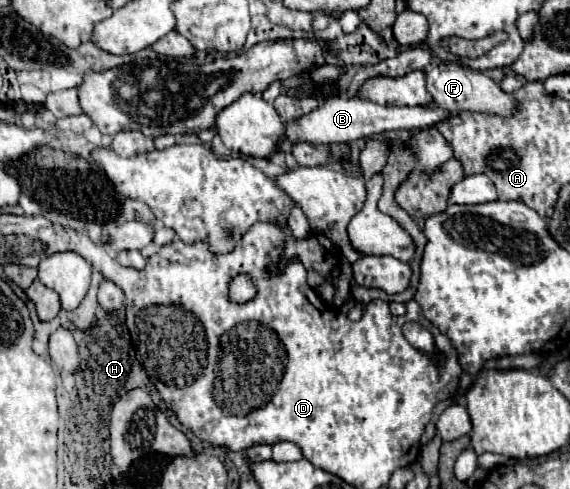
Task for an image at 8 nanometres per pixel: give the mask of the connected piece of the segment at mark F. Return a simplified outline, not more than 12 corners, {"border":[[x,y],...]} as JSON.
{"border":[[455,62],[425,70],[427,92],[451,114],[509,116],[515,102]]}

